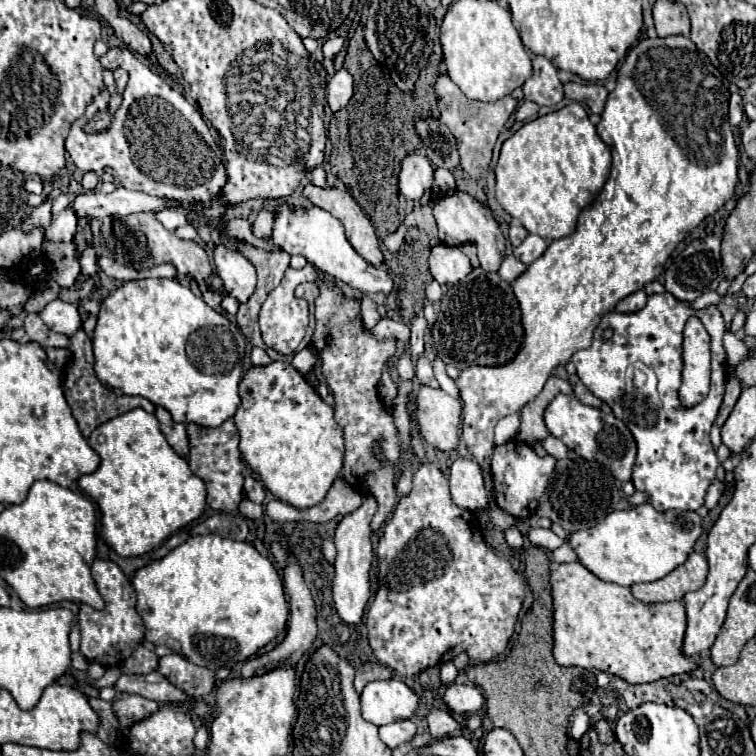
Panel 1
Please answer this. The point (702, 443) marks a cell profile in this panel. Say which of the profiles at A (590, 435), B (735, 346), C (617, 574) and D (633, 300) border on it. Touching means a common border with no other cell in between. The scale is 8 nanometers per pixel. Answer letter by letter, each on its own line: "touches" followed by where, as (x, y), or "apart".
A: touches (634, 440)
B: touches (725, 350)
C: touches (670, 508)
D: touches (634, 311)

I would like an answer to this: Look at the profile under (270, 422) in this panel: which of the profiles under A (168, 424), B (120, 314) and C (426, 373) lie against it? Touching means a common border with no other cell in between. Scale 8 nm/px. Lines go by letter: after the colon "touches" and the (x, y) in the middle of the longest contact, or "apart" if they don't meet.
A: apart
B: touches (238, 395)
C: apart

